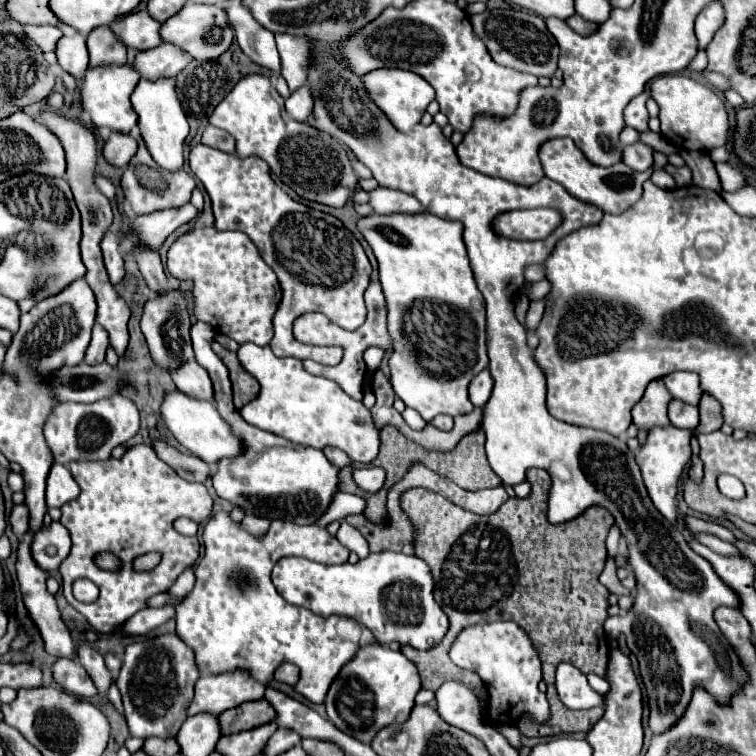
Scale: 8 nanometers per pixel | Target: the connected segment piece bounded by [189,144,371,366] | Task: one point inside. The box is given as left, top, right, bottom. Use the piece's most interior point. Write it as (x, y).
(244, 197)

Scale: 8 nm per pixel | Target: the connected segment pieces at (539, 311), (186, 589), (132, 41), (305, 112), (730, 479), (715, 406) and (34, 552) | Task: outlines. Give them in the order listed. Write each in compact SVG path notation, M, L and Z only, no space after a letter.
M537 300L537 302L531 302L529 310L527 310L527 320L525 320L525 328L531 332L537 328L537 324L541 322L541 316L543 316L543 300Z
M187 568L187 570L185 570L185 572L175 580L175 584L167 590L167 594L169 594L169 596L175 596L175 598L183 598L185 594L191 592L193 584L195 584L193 568Z
M147 10L131 12L123 18L123 28L117 32L117 38L127 48L149 50L163 42L163 38L159 36L159 28L161 28L161 22L153 20Z
M307 86L295 90L287 100L285 100L285 110L293 120L305 122L313 110L313 98Z
M719 474L719 476L717 476L717 486L719 486L721 494L727 496L727 498L739 500L739 498L745 496L743 484L741 484L735 476L731 476L731 474Z
M703 394L703 400L701 400L701 408L703 408L703 418L701 418L701 424L695 428L693 436L697 434L707 434L707 432L715 432L723 426L723 414L721 414L721 404L709 396L709 394Z
M61 522L41 526L31 540L31 556L35 558L37 566L45 572L57 570L63 558L69 554L69 548L71 548L69 530Z

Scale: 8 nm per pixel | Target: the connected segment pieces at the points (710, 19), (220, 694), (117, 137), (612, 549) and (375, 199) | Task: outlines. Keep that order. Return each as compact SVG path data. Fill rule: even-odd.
M713 2L709 4L699 16L697 16L697 22L695 22L695 34L697 34L697 40L699 40L699 46L705 48L711 38L713 38L713 32L717 32L717 28L721 28L723 24L723 10L719 10L719 2Z
M235 668L235 672L223 672L223 676L201 676L195 684L195 698L187 714L221 714L243 702L259 700L263 692L265 684L259 684L251 676L251 672L245 672L245 668Z
M113 132L103 146L103 156L121 168L127 168L135 152L137 152L137 140L131 134L121 132Z
M613 526L611 532L609 532L609 538L607 538L607 554L609 554L609 558L617 556L617 546L619 546L619 530L617 530L617 526Z
M377 188L369 192L371 200L369 204L377 214L419 214L425 212L425 208L409 194L403 194L399 190L391 188Z

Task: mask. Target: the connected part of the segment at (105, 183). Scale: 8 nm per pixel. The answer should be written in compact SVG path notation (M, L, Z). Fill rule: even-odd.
M97 176L97 178L95 178L95 184L99 186L99 190L101 190L111 202L115 202L115 194L117 194L117 192L115 192L115 186L113 186L113 182L111 182L109 178Z

